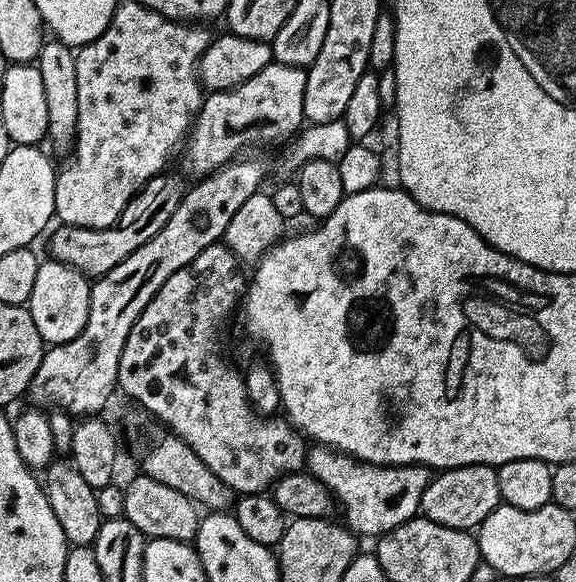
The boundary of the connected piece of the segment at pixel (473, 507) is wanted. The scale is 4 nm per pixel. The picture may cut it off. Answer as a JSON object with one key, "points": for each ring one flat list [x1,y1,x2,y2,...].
{"points":[[466,464,432,475,421,498,421,512,426,519,441,526,475,530,485,518,489,518,489,514,493,514,500,503,498,471,489,464]]}

